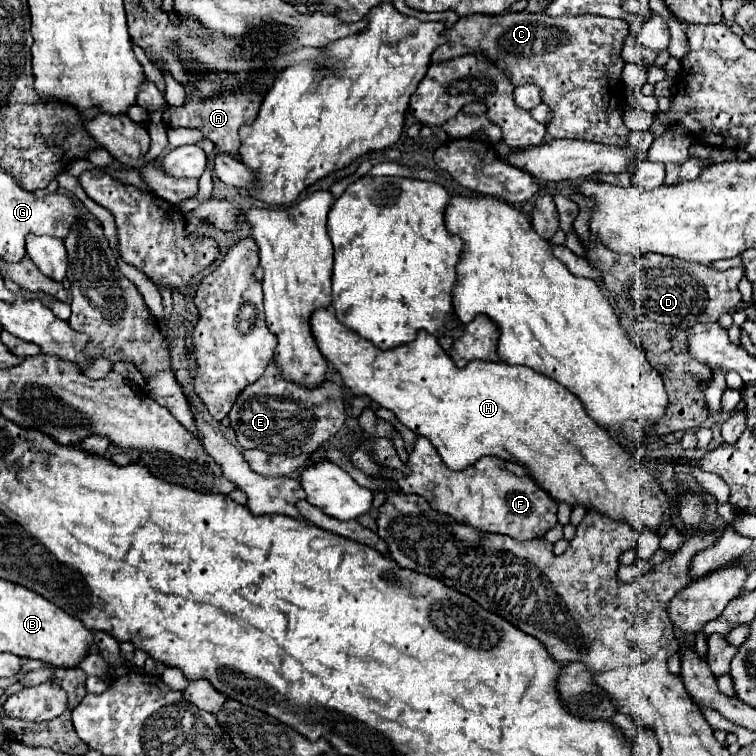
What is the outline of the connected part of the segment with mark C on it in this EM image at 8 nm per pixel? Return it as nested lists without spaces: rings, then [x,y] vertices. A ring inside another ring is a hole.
[[[502,12],[494,16],[486,14],[470,14],[460,18],[452,30],[448,30],[448,44],[436,48],[432,54],[434,60],[448,60],[454,56],[462,56],[468,52],[486,54],[504,74],[510,78],[514,86],[536,84],[542,88],[542,100],[554,112],[554,120],[548,124],[548,134],[554,138],[574,138],[600,142],[608,146],[628,146],[628,128],[622,122],[620,102],[618,98],[618,80],[624,68],[624,60],[620,58],[620,48],[624,38],[630,34],[630,26],[620,18],[606,18],[596,14],[580,14],[580,16],[560,16],[548,18],[548,14],[524,14],[524,12]]]

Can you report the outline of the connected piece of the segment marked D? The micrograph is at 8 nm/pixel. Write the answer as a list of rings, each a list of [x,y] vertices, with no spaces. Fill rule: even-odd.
[[[592,232],[584,248],[586,260],[592,262],[596,270],[600,270],[602,282],[612,294],[618,310],[634,318],[644,316],[648,320],[668,326],[716,322],[720,314],[742,302],[738,292],[738,282],[744,274],[742,268],[716,272],[700,262],[688,262],[664,254],[644,254],[638,258],[630,254],[618,254],[606,248]]]

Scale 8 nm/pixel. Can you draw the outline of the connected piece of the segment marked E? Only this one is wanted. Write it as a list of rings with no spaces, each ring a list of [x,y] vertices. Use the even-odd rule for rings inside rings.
[[[272,360],[264,374],[248,384],[236,398],[230,410],[230,424],[236,432],[238,444],[248,448],[258,448],[268,454],[314,454],[318,448],[326,446],[336,432],[346,422],[342,388],[334,382],[322,382],[314,388],[304,388],[282,376],[276,360]]]

